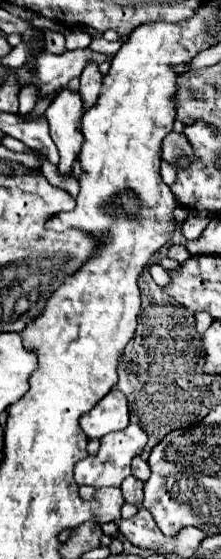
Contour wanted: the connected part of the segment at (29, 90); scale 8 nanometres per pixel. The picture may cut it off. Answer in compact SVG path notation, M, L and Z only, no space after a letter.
M21 87L19 93L19 111L29 113L37 101L37 87Z

